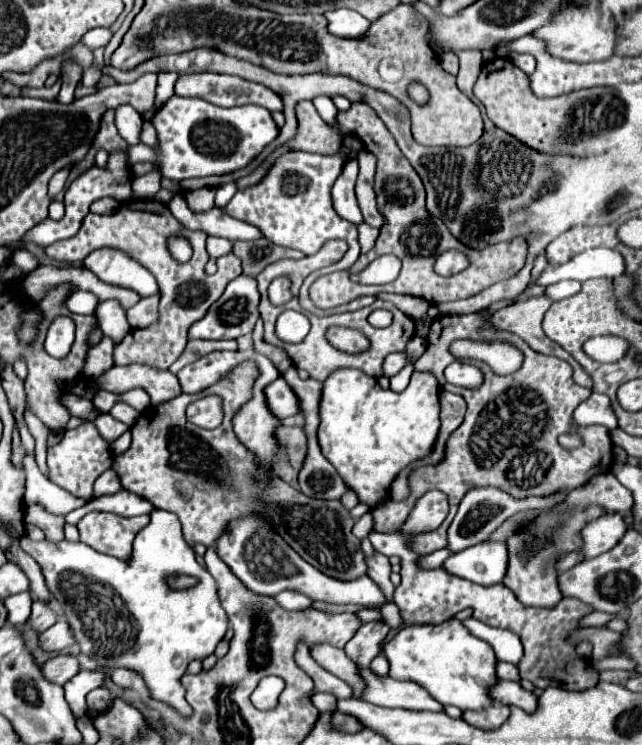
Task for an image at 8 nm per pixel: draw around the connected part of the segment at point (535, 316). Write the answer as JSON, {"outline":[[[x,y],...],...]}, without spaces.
{"outline":[[[532,297],[532,299],[526,299],[526,301],[516,301],[512,305],[506,305],[506,307],[498,309],[492,315],[490,323],[494,323],[494,327],[508,329],[508,331],[516,333],[538,353],[554,355],[558,359],[568,361],[574,369],[574,381],[578,385],[590,389],[592,387],[590,375],[576,363],[576,359],[572,359],[570,353],[566,353],[558,343],[550,341],[540,327],[542,317],[544,317],[544,313],[550,305],[552,305],[552,299],[538,299],[538,297]]]}

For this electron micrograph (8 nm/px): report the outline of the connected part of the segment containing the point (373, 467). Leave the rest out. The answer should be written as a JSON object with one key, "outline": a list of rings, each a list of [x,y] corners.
{"outline":[[[338,369],[338,371],[332,371],[330,373],[330,379],[324,381],[324,387],[322,387],[322,401],[320,401],[320,427],[318,427],[318,441],[320,441],[320,447],[322,447],[322,453],[324,457],[336,467],[338,475],[344,479],[344,483],[358,495],[358,501],[368,505],[370,509],[374,509],[376,505],[380,505],[382,501],[388,499],[390,495],[390,485],[392,481],[396,479],[396,475],[400,471],[404,471],[408,465],[412,465],[414,461],[430,455],[430,451],[434,449],[434,439],[438,439],[438,427],[440,427],[440,407],[438,407],[438,379],[434,379],[434,375],[430,375],[430,371],[414,371],[412,373],[412,379],[410,379],[410,385],[402,391],[402,393],[394,393],[394,391],[384,391],[374,377],[368,377],[366,373],[358,371],[358,369]]]}

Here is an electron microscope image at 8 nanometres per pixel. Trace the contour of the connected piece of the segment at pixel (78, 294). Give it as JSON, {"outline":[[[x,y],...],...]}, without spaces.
{"outline":[[[72,291],[70,297],[66,297],[64,307],[68,307],[70,313],[78,313],[78,315],[92,315],[96,309],[98,299],[88,293],[88,291]]]}

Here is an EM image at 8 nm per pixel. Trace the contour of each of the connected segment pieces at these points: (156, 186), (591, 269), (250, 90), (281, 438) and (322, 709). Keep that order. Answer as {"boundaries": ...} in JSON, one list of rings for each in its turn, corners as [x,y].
{"boundaries":[[[[152,171],[142,177],[134,177],[132,181],[132,197],[134,199],[154,199],[156,193],[160,191],[160,171]]],[[[600,247],[600,249],[588,249],[560,267],[544,269],[536,283],[550,285],[550,283],[566,281],[566,279],[574,279],[574,281],[584,283],[584,281],[596,279],[596,277],[614,279],[614,277],[620,277],[622,273],[624,273],[622,255],[614,249]]],[[[192,73],[180,75],[174,85],[174,93],[180,97],[202,97],[220,107],[236,105],[260,105],[268,111],[282,111],[282,99],[264,85],[244,81],[234,75],[216,73]]],[[[280,425],[280,429],[276,429],[274,435],[278,439],[278,447],[286,451],[288,463],[298,471],[302,467],[302,461],[306,455],[306,435],[304,435],[302,427]]],[[[316,693],[312,697],[314,707],[318,709],[318,713],[334,713],[336,711],[336,697],[332,693]]]]}

